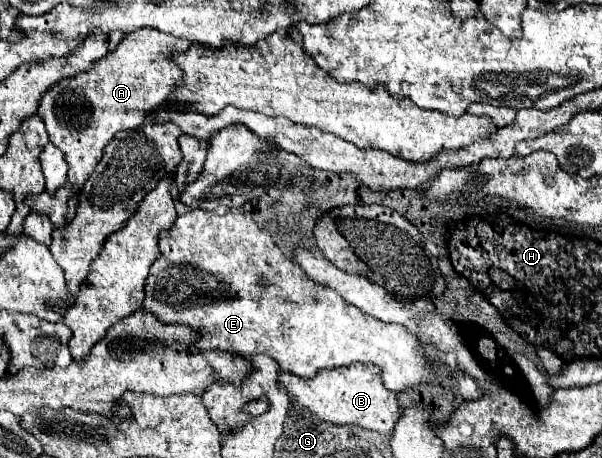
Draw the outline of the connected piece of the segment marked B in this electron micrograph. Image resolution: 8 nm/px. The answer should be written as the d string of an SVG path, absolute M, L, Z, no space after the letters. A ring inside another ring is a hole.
M352 363L350 367L336 367L318 371L318 375L310 379L296 377L292 373L278 373L280 387L292 399L292 413L300 415L302 411L310 411L318 419L332 425L360 425L370 431L390 433L398 419L398 399L396 393L386 391L380 379L380 369L364 363Z

